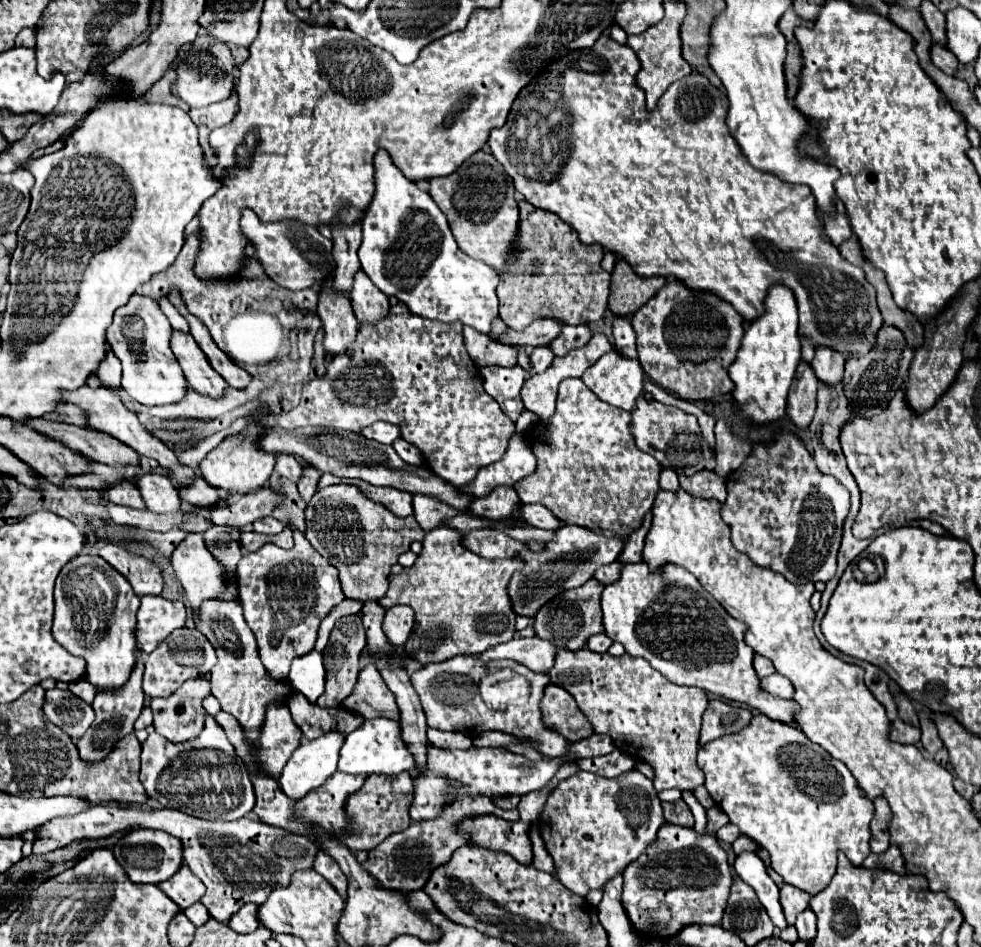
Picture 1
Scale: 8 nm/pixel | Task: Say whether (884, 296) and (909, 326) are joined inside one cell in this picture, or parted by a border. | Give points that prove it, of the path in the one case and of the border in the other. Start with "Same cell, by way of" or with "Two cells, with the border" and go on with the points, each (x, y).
Same cell, by way of (893, 313)

